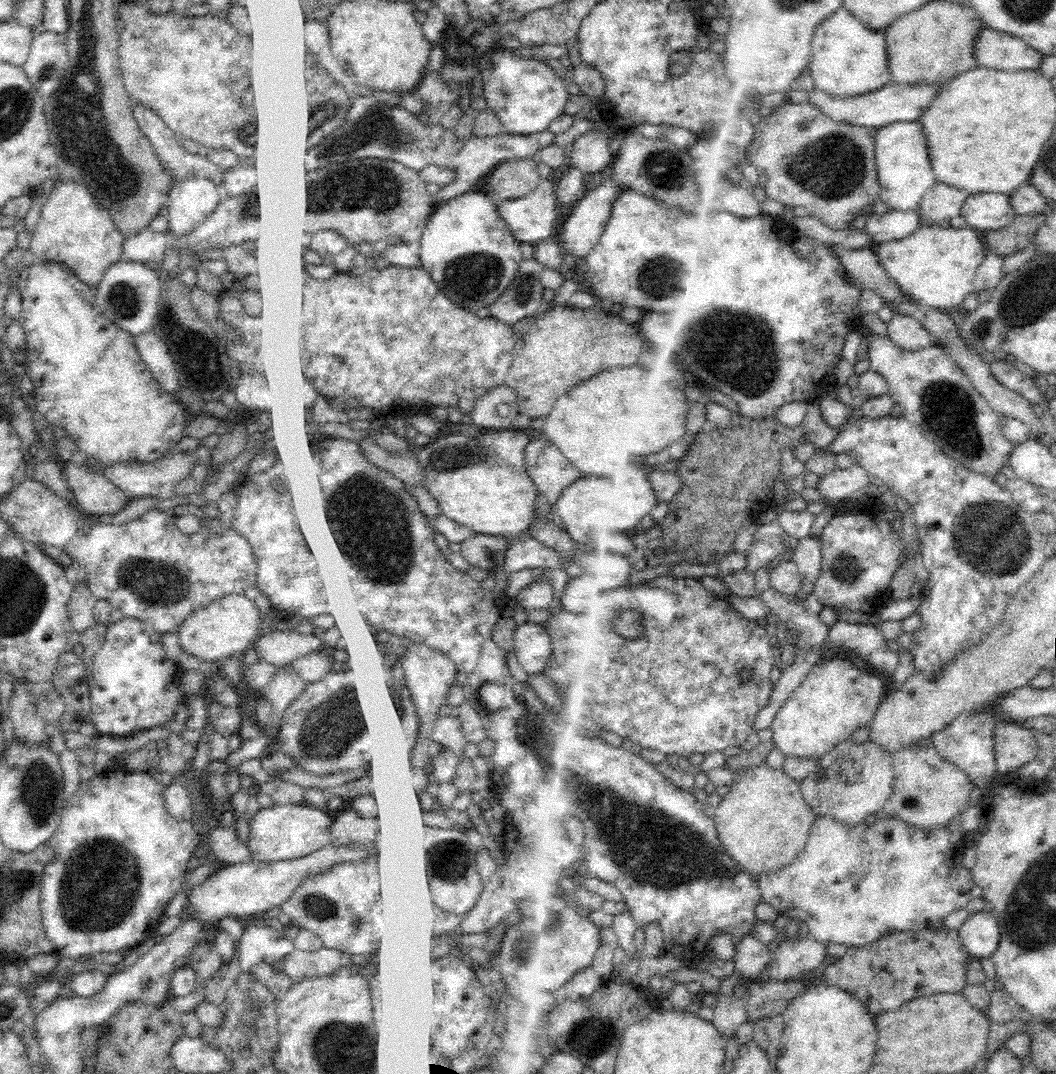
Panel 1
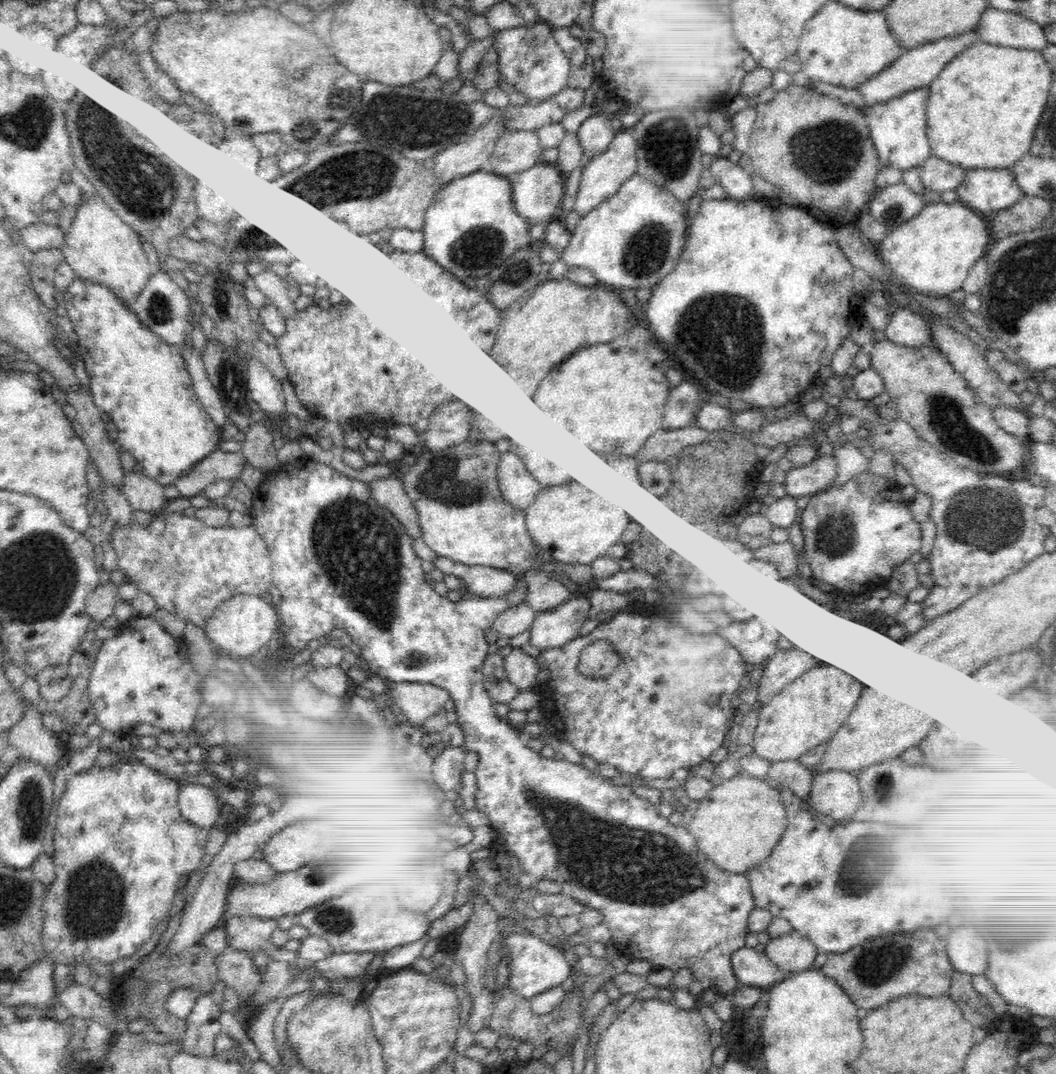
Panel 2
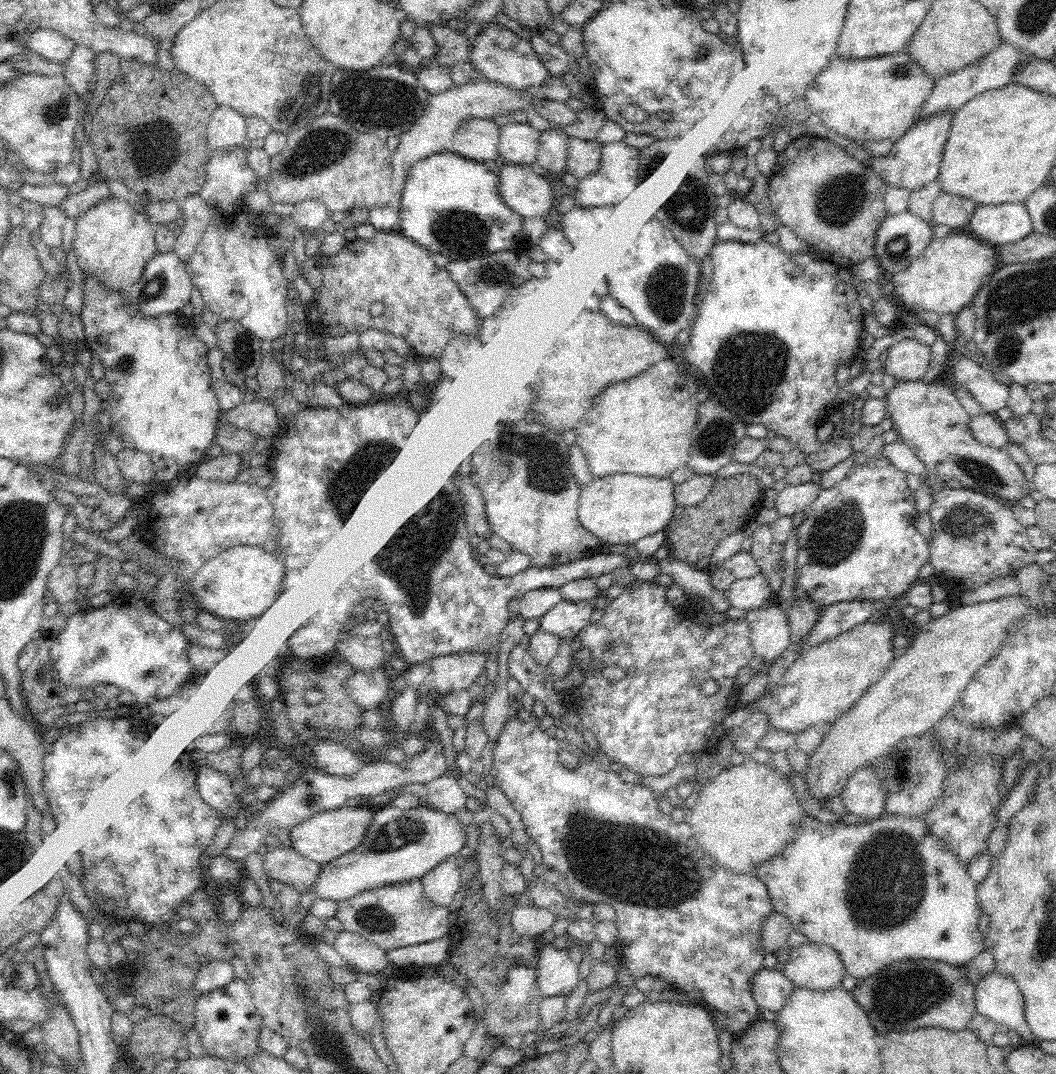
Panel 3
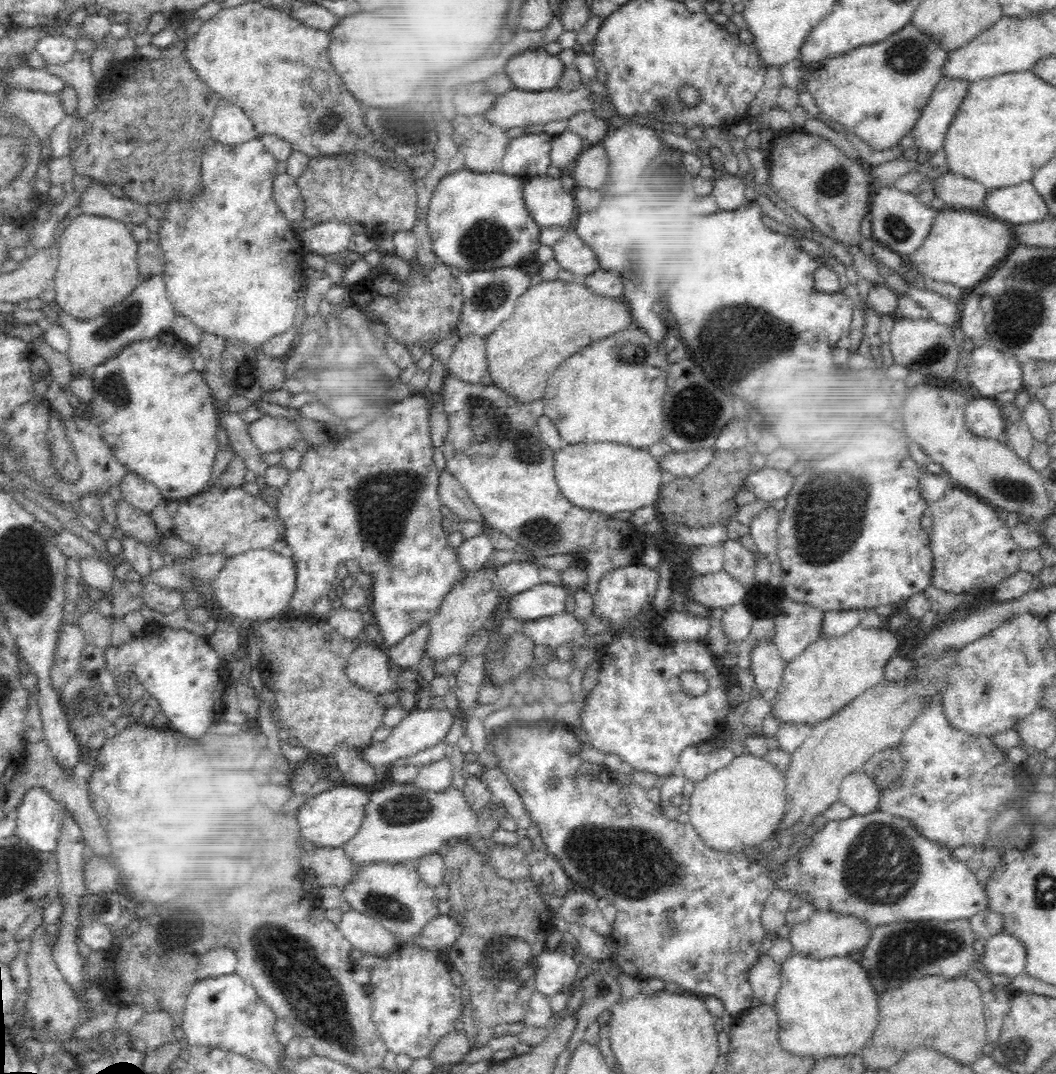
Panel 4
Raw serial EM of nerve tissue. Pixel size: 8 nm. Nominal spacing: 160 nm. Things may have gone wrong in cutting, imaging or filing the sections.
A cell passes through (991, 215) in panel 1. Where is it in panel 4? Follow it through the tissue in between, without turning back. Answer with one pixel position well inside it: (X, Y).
(1018, 204)

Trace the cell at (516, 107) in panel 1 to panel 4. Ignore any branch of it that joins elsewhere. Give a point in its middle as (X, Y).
(537, 70)

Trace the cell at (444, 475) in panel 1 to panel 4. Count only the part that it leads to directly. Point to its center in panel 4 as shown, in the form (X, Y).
(495, 448)

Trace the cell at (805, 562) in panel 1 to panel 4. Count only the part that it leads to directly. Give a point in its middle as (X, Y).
(767, 666)

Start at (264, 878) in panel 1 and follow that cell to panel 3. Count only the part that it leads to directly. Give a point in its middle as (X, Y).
(405, 845)

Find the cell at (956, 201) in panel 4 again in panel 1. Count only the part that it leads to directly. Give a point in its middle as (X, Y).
(942, 203)

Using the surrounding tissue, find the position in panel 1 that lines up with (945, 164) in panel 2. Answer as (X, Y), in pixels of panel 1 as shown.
(955, 183)

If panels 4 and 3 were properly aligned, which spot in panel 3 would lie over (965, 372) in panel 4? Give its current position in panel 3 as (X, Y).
(959, 385)

